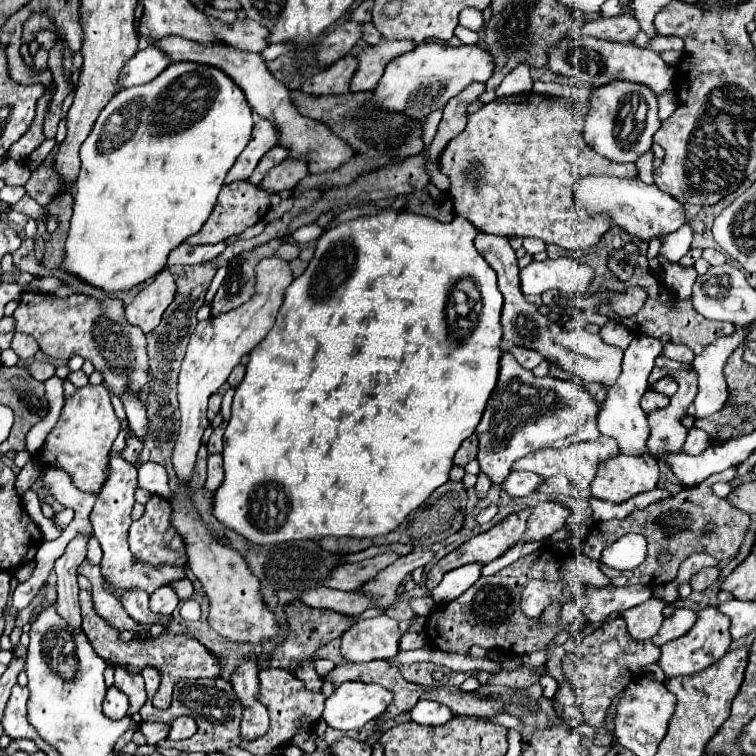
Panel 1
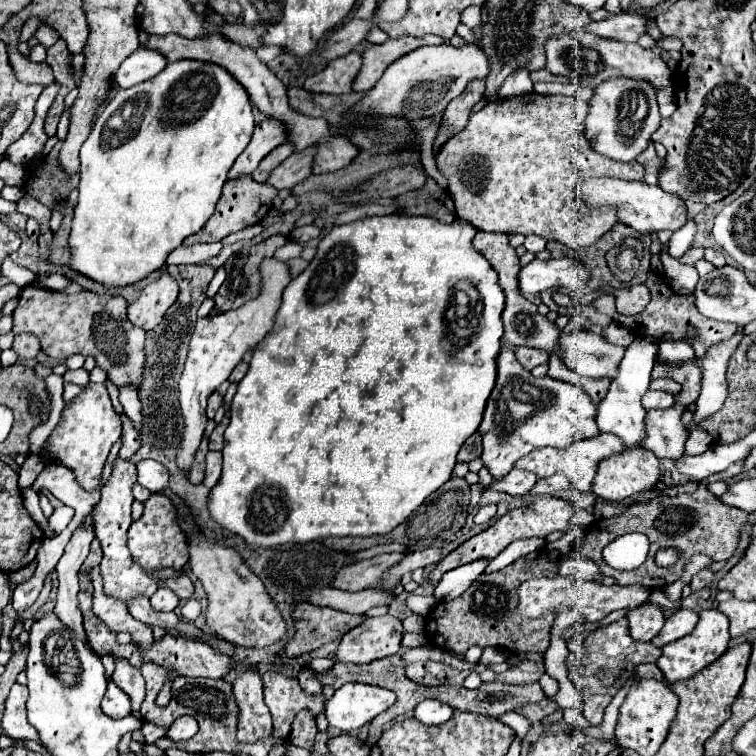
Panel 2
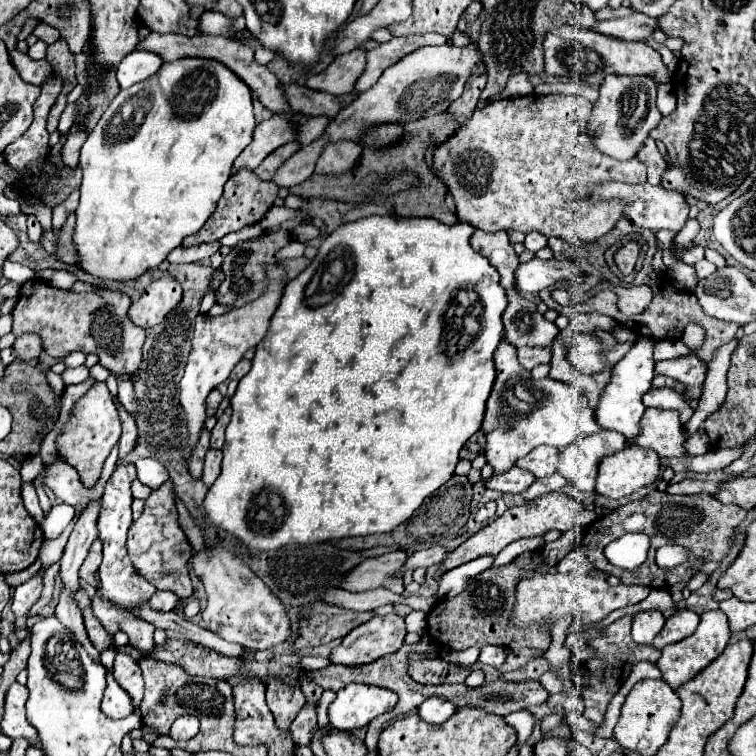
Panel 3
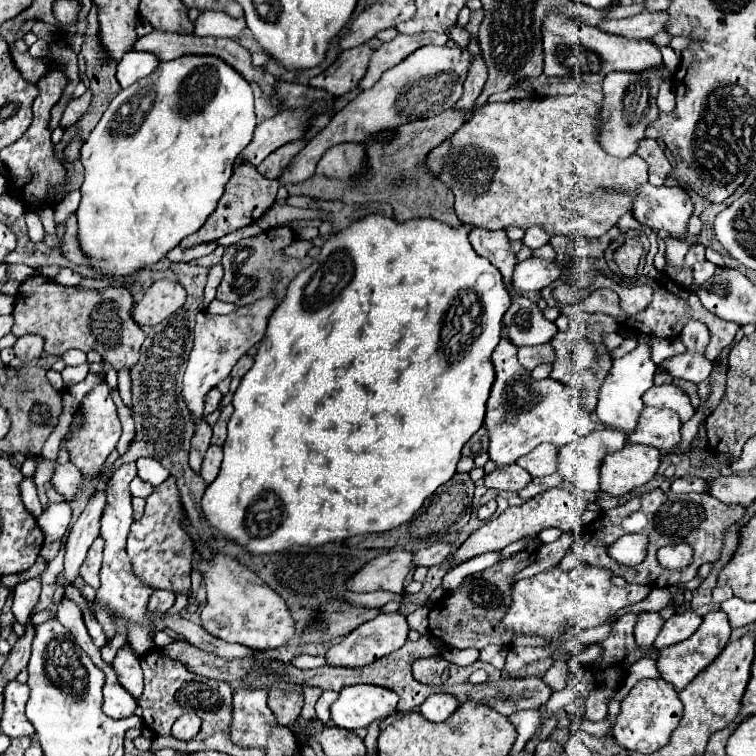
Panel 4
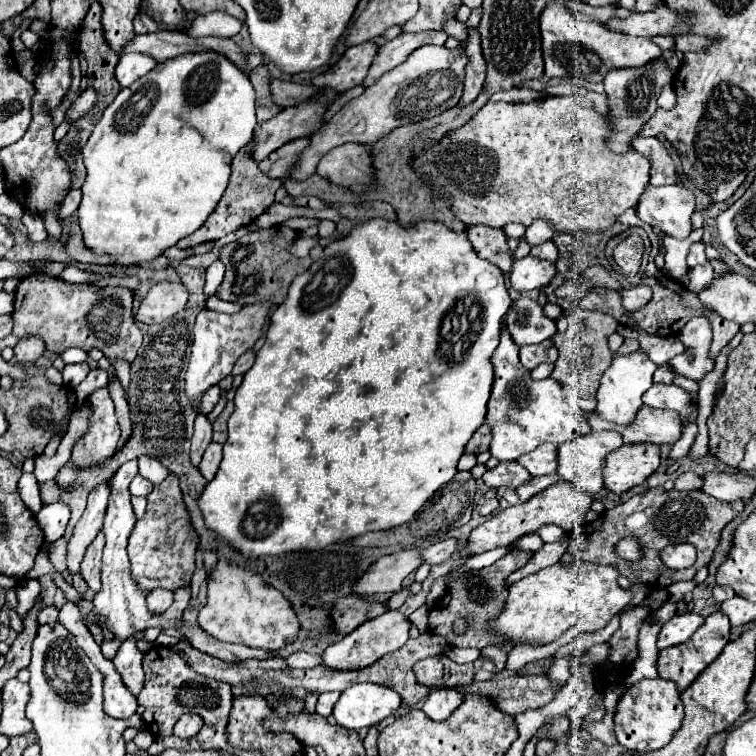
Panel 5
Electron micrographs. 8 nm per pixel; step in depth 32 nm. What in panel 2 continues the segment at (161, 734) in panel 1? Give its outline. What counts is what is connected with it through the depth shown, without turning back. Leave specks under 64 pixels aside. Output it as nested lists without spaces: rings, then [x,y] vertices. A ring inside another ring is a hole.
[[[142,724],[142,734],[146,738],[148,744],[154,744],[156,740],[164,738],[166,736],[166,728],[160,728],[160,726],[154,726],[154,724]]]

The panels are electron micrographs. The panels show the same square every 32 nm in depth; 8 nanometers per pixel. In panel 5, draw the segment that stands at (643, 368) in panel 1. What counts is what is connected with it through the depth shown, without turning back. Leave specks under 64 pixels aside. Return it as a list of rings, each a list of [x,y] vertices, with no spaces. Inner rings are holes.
[[[636,350],[626,356],[616,356],[612,360],[612,366],[604,372],[600,380],[598,406],[596,406],[596,412],[600,414],[600,418],[620,426],[632,424],[636,418],[636,412],[642,408],[642,394],[652,386],[652,374],[656,368],[658,366],[642,350]]]

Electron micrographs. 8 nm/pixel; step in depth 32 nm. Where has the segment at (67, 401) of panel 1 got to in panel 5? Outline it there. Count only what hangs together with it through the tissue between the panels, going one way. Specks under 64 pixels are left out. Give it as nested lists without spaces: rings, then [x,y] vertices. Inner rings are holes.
[[[108,386],[94,390],[86,404],[90,408],[90,426],[72,446],[72,462],[80,468],[92,468],[102,464],[116,452],[120,438],[120,426],[114,414],[114,402],[108,394]]]

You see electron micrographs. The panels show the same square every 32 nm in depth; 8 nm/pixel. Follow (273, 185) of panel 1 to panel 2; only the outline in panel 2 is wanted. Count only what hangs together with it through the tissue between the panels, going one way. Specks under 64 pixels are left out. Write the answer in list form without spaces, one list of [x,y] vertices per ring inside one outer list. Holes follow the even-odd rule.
[[[304,150],[300,154],[292,154],[288,160],[284,160],[280,166],[276,166],[276,170],[270,172],[266,184],[274,186],[276,190],[294,188],[296,184],[300,184],[304,178],[308,178],[312,174],[312,170],[310,170],[312,154],[314,154],[314,150]]]

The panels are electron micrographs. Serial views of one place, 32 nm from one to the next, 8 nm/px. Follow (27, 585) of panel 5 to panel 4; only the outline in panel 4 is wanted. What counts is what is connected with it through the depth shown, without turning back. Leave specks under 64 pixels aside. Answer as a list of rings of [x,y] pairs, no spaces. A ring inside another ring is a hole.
[[[32,578],[28,582],[22,582],[14,588],[14,604],[12,604],[12,612],[22,626],[25,626],[30,618],[30,612],[34,608],[34,604],[40,598],[40,578]]]

